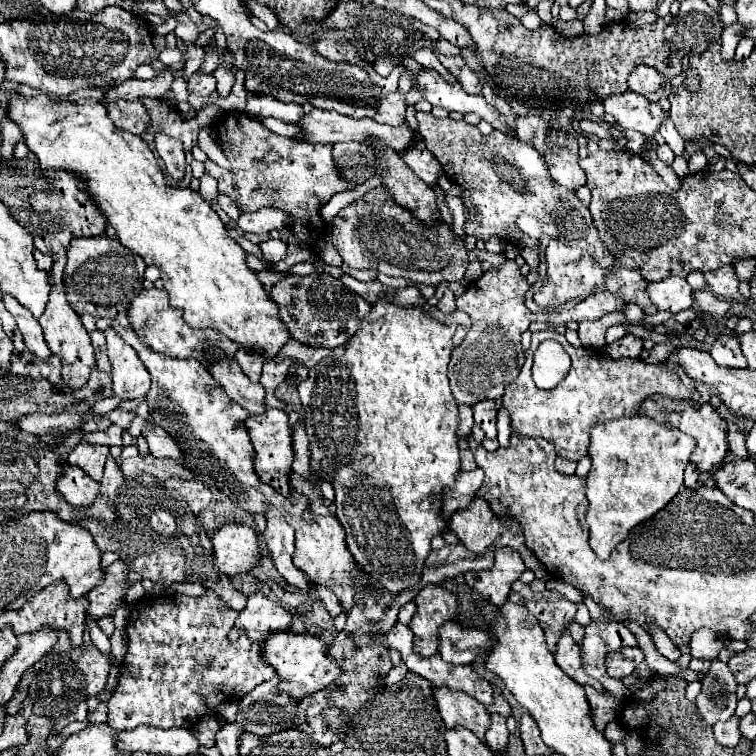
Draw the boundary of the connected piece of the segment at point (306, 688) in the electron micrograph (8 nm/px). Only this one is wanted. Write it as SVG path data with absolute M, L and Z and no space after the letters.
M280 631L280 633L268 635L266 641L262 643L262 659L274 667L280 679L278 691L288 693L290 699L294 701L302 701L306 695L314 695L316 691L330 685L338 677L338 667L334 667L334 663L326 659L326 649L328 645L312 635L306 635L306 633L294 635L288 631L284 633Z

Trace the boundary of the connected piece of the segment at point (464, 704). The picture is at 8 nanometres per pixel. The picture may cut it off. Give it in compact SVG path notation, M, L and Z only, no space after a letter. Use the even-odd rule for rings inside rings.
M436 687L434 697L438 699L440 715L448 729L464 727L486 743L484 733L490 727L490 713L482 703L460 691L446 691L446 687Z

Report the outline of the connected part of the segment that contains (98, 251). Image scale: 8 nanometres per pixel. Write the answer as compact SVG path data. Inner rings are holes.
M106 235L100 237L78 237L70 241L68 263L64 269L64 291L68 303L80 315L86 331L94 331L94 321L100 317L118 319L118 323L128 323L126 311L136 295L142 291L144 261L132 255L120 241Z

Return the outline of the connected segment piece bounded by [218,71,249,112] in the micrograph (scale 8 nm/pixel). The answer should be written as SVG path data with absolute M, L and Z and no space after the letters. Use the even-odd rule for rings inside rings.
M236 71L234 75L235 83L230 95L225 98L218 96L218 105L224 112L243 112L246 107L246 101L249 93L244 87L244 72Z

